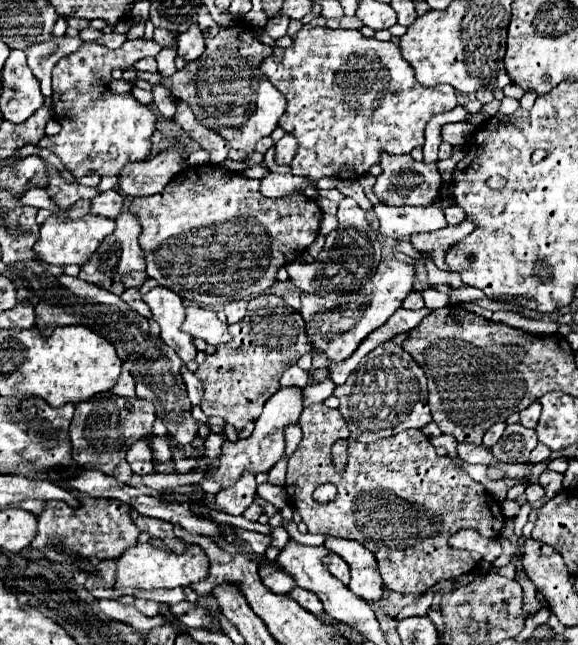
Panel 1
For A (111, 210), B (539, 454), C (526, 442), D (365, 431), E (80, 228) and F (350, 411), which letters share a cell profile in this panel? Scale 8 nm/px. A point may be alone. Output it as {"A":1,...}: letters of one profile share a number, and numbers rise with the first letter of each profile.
{"A":1,"B":2,"C":3,"D":4,"E":5,"F":4}

